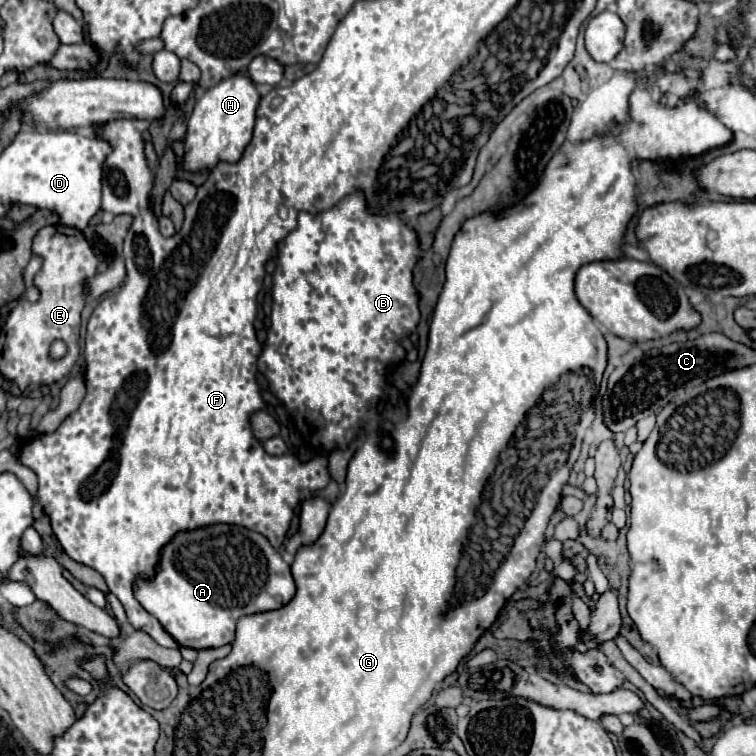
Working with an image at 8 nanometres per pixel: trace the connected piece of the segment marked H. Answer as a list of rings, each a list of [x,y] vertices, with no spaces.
[[[233,75],[223,79],[215,87],[207,89],[195,103],[193,115],[187,121],[187,135],[183,139],[185,153],[181,157],[181,167],[185,171],[211,171],[221,161],[239,161],[241,153],[251,141],[255,127],[255,109],[261,95],[249,77]]]

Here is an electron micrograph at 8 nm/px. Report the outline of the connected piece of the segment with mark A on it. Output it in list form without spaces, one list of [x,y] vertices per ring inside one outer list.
[[[211,525],[197,531],[177,533],[161,553],[155,579],[135,583],[135,597],[179,645],[191,649],[211,649],[233,643],[235,623],[239,617],[287,605],[295,597],[295,583],[289,565],[281,559],[281,555],[277,555],[263,535],[239,525]]]

